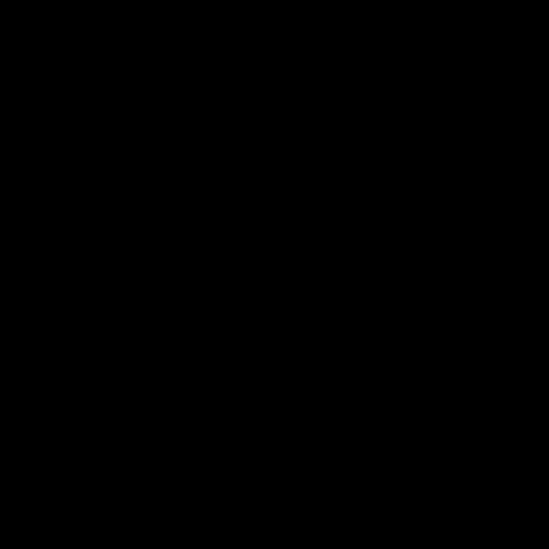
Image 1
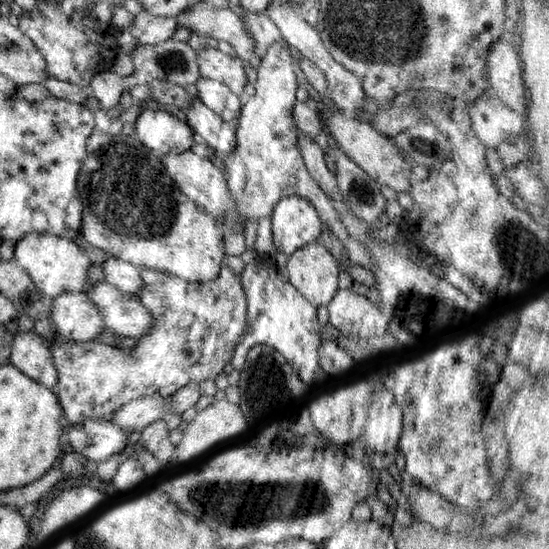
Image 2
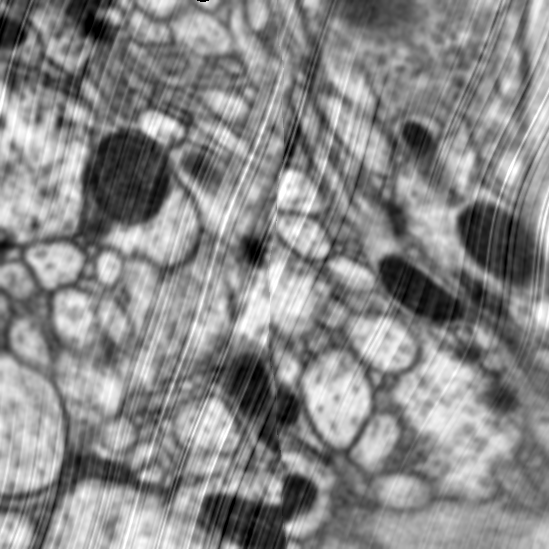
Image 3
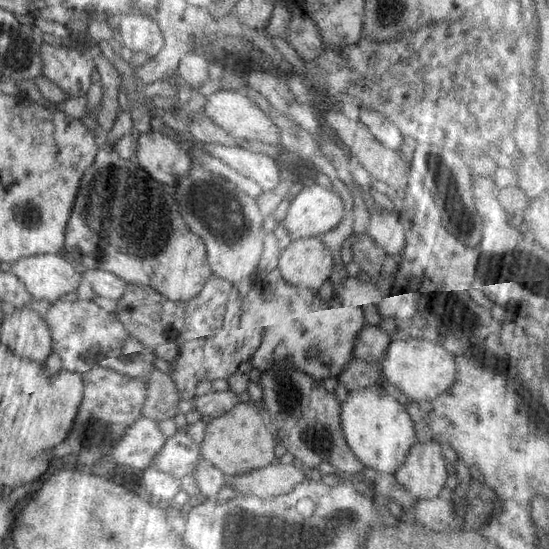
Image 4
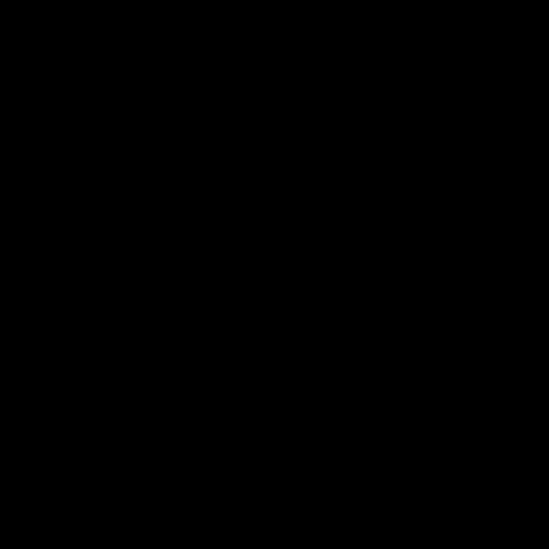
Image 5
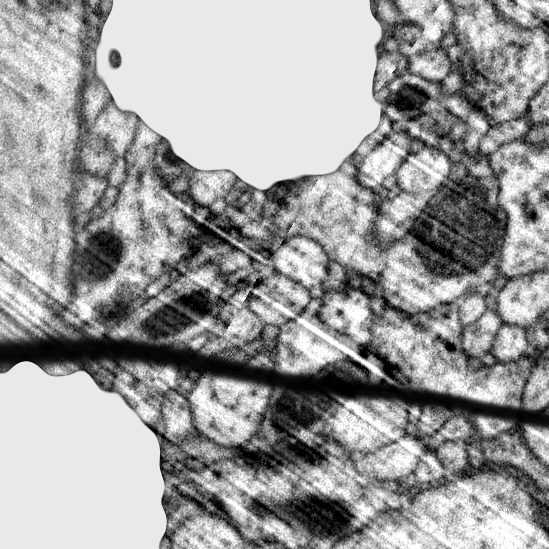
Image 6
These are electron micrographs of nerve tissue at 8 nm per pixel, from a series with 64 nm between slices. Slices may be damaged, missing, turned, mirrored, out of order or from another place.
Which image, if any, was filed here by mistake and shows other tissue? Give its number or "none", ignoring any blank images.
none

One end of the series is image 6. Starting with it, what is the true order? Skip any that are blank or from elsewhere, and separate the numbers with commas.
6, 2, 3, 4

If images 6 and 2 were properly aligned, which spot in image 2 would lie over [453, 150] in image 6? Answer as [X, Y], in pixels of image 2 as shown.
[130, 111]

